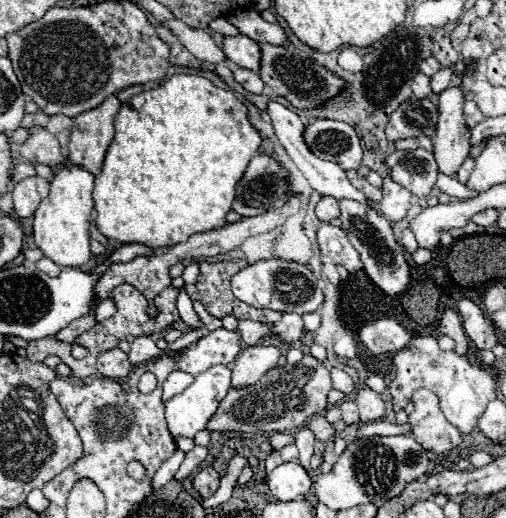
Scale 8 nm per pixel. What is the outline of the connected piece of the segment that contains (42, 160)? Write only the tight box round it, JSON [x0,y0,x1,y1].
[20,127,66,167]

